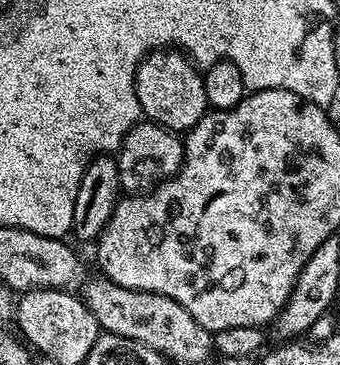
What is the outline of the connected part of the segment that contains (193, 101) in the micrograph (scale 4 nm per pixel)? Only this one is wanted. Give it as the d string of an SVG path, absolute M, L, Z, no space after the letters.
M170 53L174 54L160 59L158 66L139 64L134 73L134 91L142 113L149 121L160 124L165 130L185 132L207 114L208 103L202 74L181 53Z

